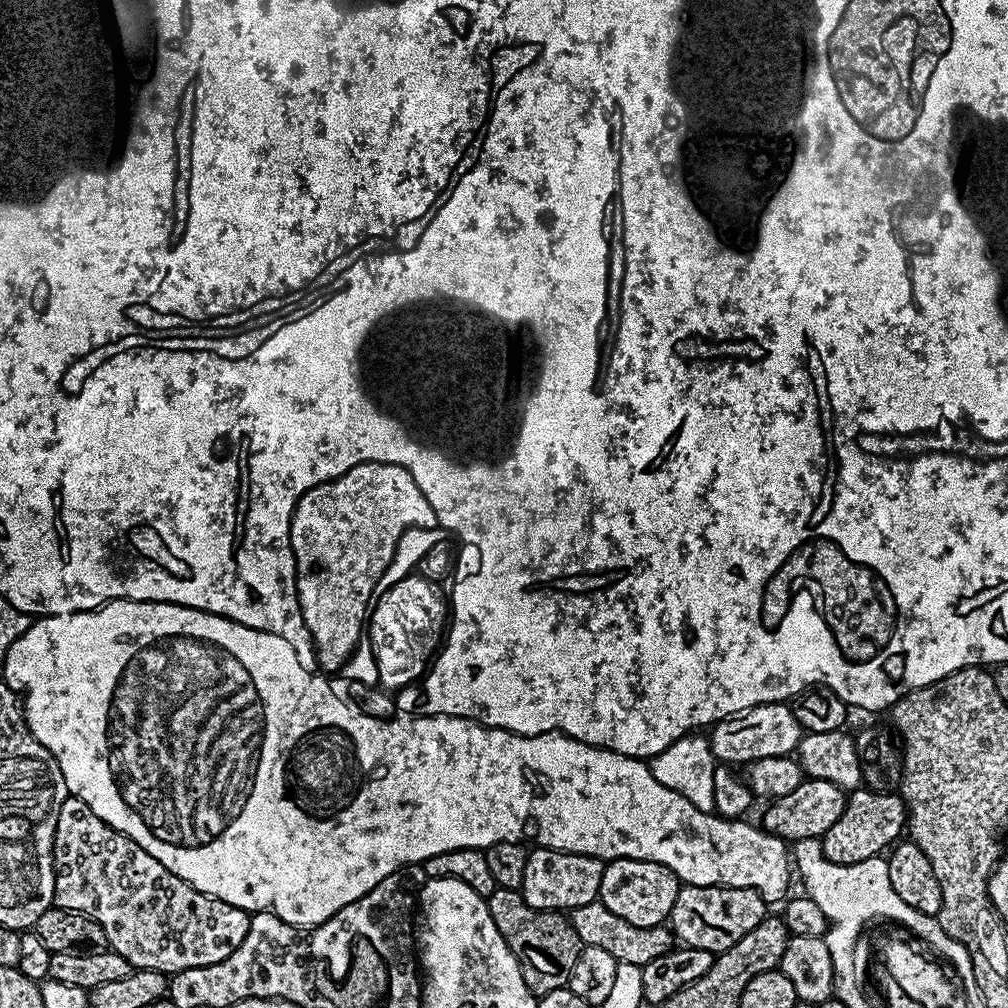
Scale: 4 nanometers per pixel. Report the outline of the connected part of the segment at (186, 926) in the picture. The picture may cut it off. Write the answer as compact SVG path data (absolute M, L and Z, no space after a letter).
M69 796L58 810L58 826L54 838L52 858L56 861L55 907L74 910L94 918L102 930L106 930L108 948L122 954L133 969L149 968L155 972L175 974L198 966L210 966L222 962L242 946L250 930L249 913L238 906L207 896L178 878L158 858L146 854L142 846L128 836L115 832L109 824L102 822L86 802Z

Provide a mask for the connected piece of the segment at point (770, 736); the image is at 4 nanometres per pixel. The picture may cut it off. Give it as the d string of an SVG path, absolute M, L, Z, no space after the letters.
M781 702L759 704L736 716L727 716L724 720L716 721L711 725L708 741L719 763L747 766L753 760L793 755L797 751L801 737L802 729L798 718L794 718L787 703Z

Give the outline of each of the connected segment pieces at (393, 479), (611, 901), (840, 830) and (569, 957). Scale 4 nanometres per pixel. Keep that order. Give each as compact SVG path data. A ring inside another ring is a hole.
M389 462L386 464L366 464L356 470L352 470L346 478L342 478L338 485L340 492L324 492L328 490L313 490L310 494L301 492L294 500L294 544L298 554L298 574L300 580L300 596L306 620L310 624L308 634L308 647L314 657L316 668L321 673L336 672L345 667L346 655L344 648L355 649L357 645L354 638L361 638L361 633L351 627L352 619L364 618L364 610L368 610L368 596L374 596L374 586L380 578L380 574L390 572L390 562L396 560L398 550L394 552L394 534L404 538L404 542L410 544L412 556L416 556L426 546L436 546L436 550L442 550L448 554L446 558L446 596L450 596L450 602L446 602L446 620L448 624L456 621L456 588L460 584L468 584L472 576L480 576L480 568L484 568L484 552L480 552L480 544L472 544L468 536L460 536L457 528L451 528L450 522L442 519L442 513L436 512L432 504L422 494L419 483L412 476L412 468L409 464Z
M609 860L604 866L598 899L610 914L618 914L618 918L626 918L634 926L658 928L671 917L674 898L678 898L681 887L676 875L658 862Z
M867 786L849 791L844 801L842 818L838 818L838 822L834 822L834 826L830 826L830 830L826 830L820 840L824 856L835 864L857 864L881 855L901 839L900 831L905 831L908 814L903 796L896 792L873 792Z
M496 887L494 894L486 899L488 916L494 918L496 932L502 934L504 946L511 950L518 962L520 979L526 982L529 993L539 998L550 994L550 990L565 987L582 947L571 919L556 910L530 907L523 895L514 888Z

